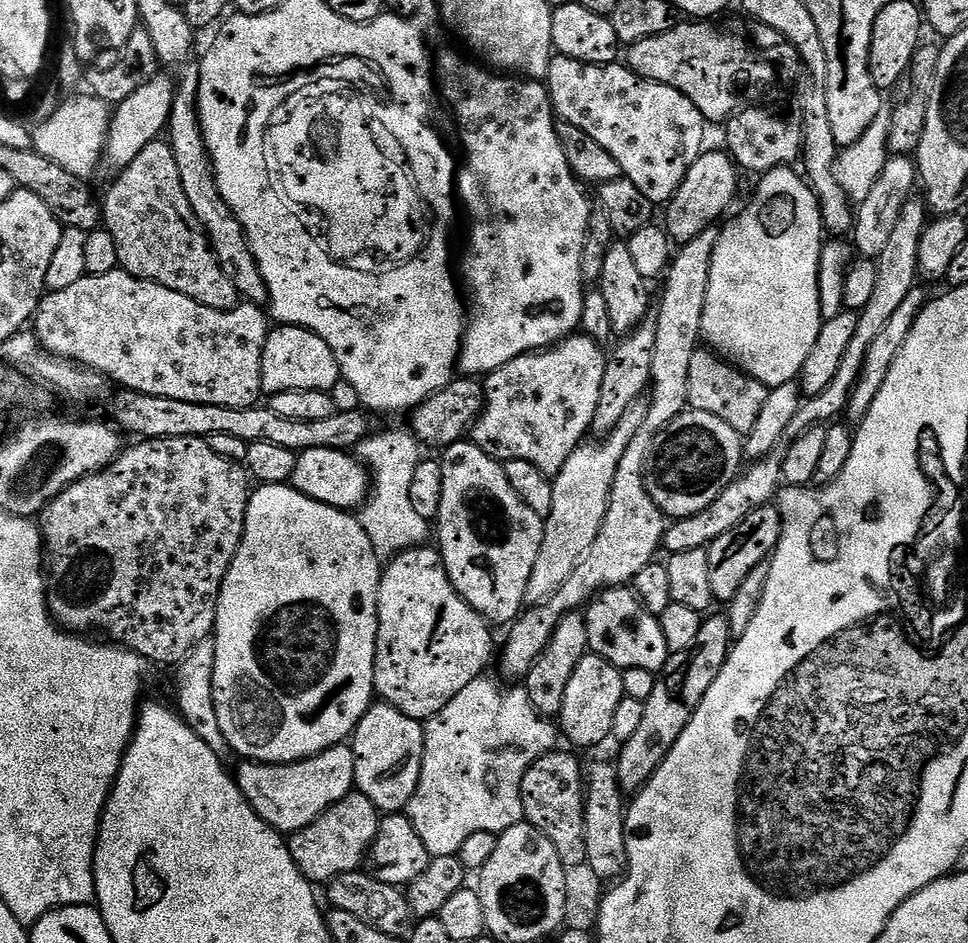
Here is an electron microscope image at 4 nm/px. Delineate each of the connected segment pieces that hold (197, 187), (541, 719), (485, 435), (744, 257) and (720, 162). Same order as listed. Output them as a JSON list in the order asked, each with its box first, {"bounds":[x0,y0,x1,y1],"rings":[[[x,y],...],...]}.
[{"bounds":[166,63,267,306],"rings":[[[195,63],[186,65],[175,83],[174,106],[170,110],[166,140],[174,150],[174,162],[178,162],[178,178],[182,178],[182,190],[186,190],[186,198],[198,222],[204,227],[204,233],[208,236],[208,245],[212,247],[218,266],[222,266],[222,274],[226,274],[226,278],[234,282],[234,290],[238,290],[238,294],[247,303],[257,306],[267,305],[266,282],[262,278],[262,272],[258,270],[258,262],[250,250],[242,222],[238,222],[234,210],[226,206],[218,190],[212,159],[206,150],[204,131],[200,125],[200,111],[196,105],[200,85],[199,67]]]},{"bounds":[406,674,557,857],"rings":[[[485,674],[470,682],[470,686],[450,698],[450,702],[424,724],[422,778],[418,778],[418,790],[414,790],[414,798],[410,798],[406,815],[414,830],[418,830],[422,846],[426,846],[433,857],[457,855],[462,842],[481,830],[499,834],[521,823],[524,820],[522,778],[526,778],[526,770],[530,770],[538,758],[557,747],[557,725],[534,710],[527,690],[522,686],[511,688],[508,685],[511,683],[493,676]]]},{"bounds":[470,334,608,477],"rings":[[[573,334],[566,340],[561,340],[559,344],[545,348],[539,352],[530,352],[526,356],[519,356],[510,362],[506,362],[498,370],[489,372],[484,385],[484,409],[482,414],[476,420],[476,425],[470,433],[471,443],[477,444],[486,454],[490,454],[498,461],[505,460],[521,460],[522,462],[531,462],[534,466],[538,466],[538,470],[542,470],[542,474],[550,477],[556,477],[562,470],[562,466],[566,466],[566,462],[570,458],[570,454],[574,454],[574,450],[585,443],[586,437],[589,435],[592,423],[594,422],[594,410],[598,410],[598,393],[602,390],[602,374],[606,374],[606,366],[608,365],[608,356],[605,349],[597,340],[592,340],[589,336],[583,334]]]},{"bounds":[700,166,826,390],"rings":[[[792,166],[780,167],[761,175],[756,197],[728,225],[720,228],[710,266],[706,306],[702,310],[700,335],[707,347],[769,390],[793,383],[799,377],[822,323],[819,268],[826,233],[816,193],[807,179],[795,170]]]},{"bounds":[666,150,742,245],"rings":[[[705,150],[700,155],[698,162],[694,162],[694,166],[686,170],[686,178],[682,186],[678,186],[678,190],[666,205],[666,211],[668,211],[666,231],[673,245],[694,242],[694,238],[698,238],[706,229],[717,223],[716,219],[731,206],[732,199],[736,196],[740,176],[742,176],[741,169],[727,151]]]}]

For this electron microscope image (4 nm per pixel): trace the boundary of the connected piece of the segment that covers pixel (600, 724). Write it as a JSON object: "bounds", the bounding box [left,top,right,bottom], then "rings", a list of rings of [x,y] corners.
{"bounds":[558,654,624,749],"rings":[[[595,654],[584,656],[566,685],[566,698],[558,717],[558,728],[563,739],[565,736],[570,743],[577,744],[572,745],[577,749],[596,748],[604,739],[607,741],[612,735],[618,702],[622,702],[624,695],[621,669]]]}

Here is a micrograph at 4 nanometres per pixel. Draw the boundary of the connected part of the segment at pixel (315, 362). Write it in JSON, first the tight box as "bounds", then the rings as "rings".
{"bounds":[261,326,342,393],"rings":[[[276,326],[271,329],[266,338],[266,346],[262,350],[262,382],[261,389],[265,393],[285,392],[286,390],[318,390],[319,392],[331,392],[332,387],[342,379],[340,367],[326,342],[318,338],[305,328],[293,328],[291,326]]]}

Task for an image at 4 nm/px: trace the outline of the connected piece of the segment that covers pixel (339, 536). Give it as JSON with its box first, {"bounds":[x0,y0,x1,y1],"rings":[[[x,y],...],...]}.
{"bounds":[213,484,382,764],"rings":[[[260,484],[249,495],[244,537],[236,551],[228,573],[220,587],[218,614],[214,639],[217,653],[214,657],[213,696],[219,725],[233,753],[237,757],[257,764],[293,764],[311,756],[330,750],[330,746],[343,744],[355,732],[358,722],[374,703],[376,683],[374,682],[374,658],[378,638],[378,590],[382,562],[366,538],[359,519],[351,511],[323,505],[314,498],[300,493],[288,484]]]}

